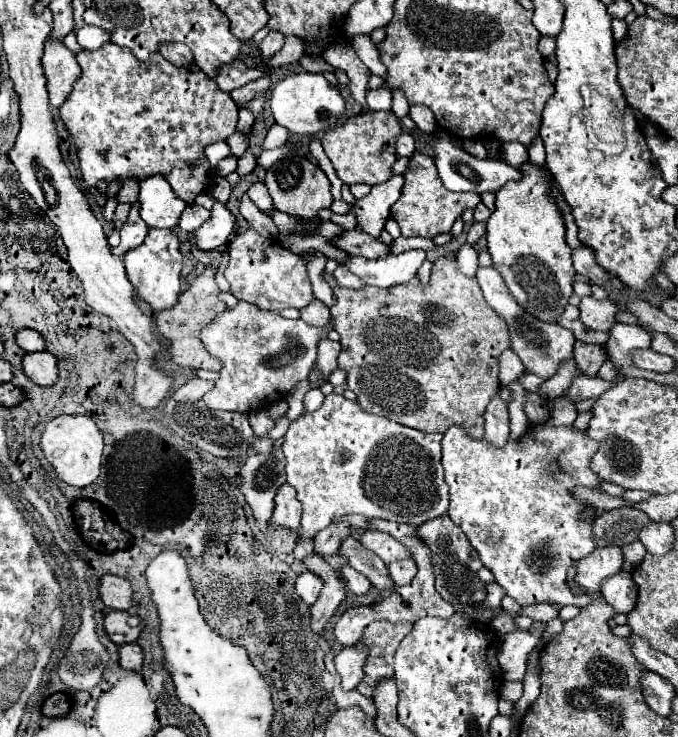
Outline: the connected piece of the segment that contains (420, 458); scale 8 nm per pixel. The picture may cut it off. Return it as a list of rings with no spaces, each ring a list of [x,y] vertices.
[[[327,395],[317,411],[305,413],[289,425],[281,445],[281,451],[287,459],[287,483],[295,487],[297,499],[303,503],[303,519],[297,543],[313,539],[319,529],[325,529],[335,517],[347,513],[409,525],[421,525],[429,519],[443,517],[449,509],[449,487],[445,483],[441,465],[441,437],[443,433],[415,431],[387,417],[365,413],[355,401],[347,401],[343,395]]]

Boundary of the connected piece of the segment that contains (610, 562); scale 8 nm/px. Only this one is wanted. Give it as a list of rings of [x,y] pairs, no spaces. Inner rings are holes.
[[[617,545],[595,549],[587,557],[583,557],[583,561],[577,561],[575,581],[587,593],[595,593],[601,589],[601,581],[605,577],[611,577],[617,571],[621,571],[621,563],[623,563],[623,555]]]

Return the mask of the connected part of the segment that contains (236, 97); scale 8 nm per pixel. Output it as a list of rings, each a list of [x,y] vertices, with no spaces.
[[[261,77],[261,79],[255,79],[255,81],[251,81],[251,83],[247,83],[245,87],[241,87],[241,89],[235,89],[235,91],[231,91],[229,95],[231,95],[231,99],[235,101],[235,105],[237,107],[243,107],[255,93],[259,93],[259,91],[263,91],[263,89],[267,89],[271,85],[271,81],[267,79],[267,77]]]

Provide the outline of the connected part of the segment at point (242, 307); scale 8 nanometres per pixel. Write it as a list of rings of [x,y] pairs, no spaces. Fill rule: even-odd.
[[[239,301],[235,307],[223,311],[199,335],[205,349],[223,363],[215,389],[207,393],[207,407],[249,415],[259,407],[269,407],[273,401],[285,399],[289,387],[307,379],[317,359],[317,341],[325,333],[329,333],[329,327],[317,329],[301,319],[285,319],[275,311],[263,311],[247,301]]]

